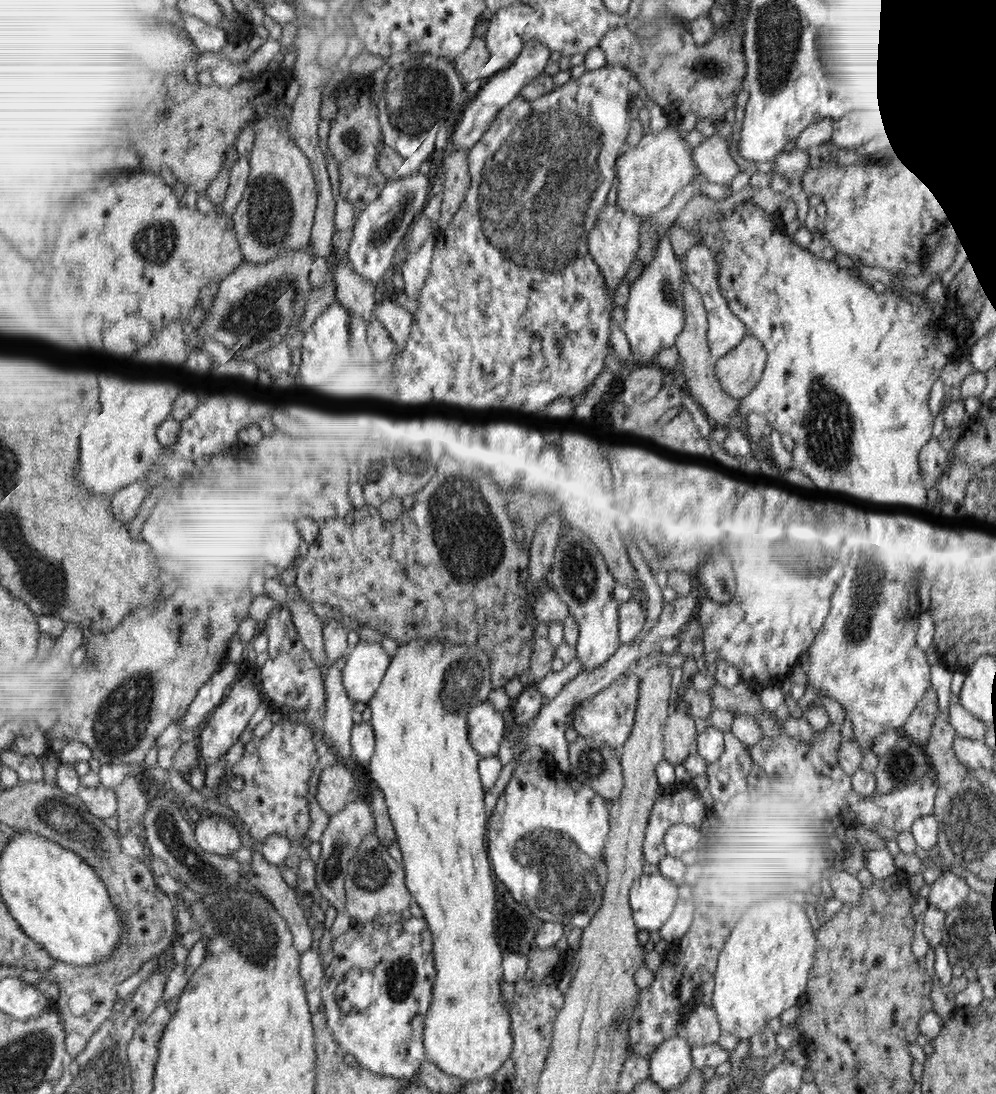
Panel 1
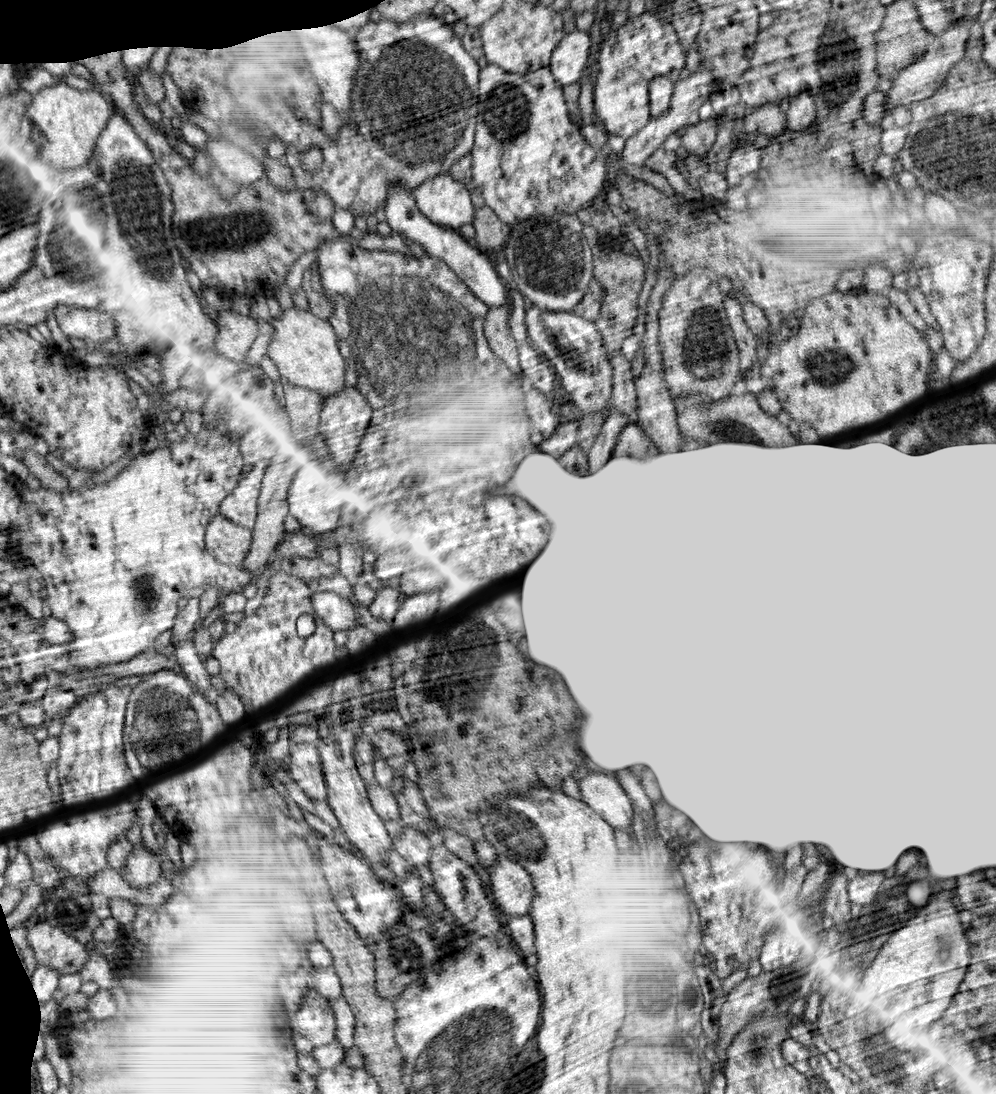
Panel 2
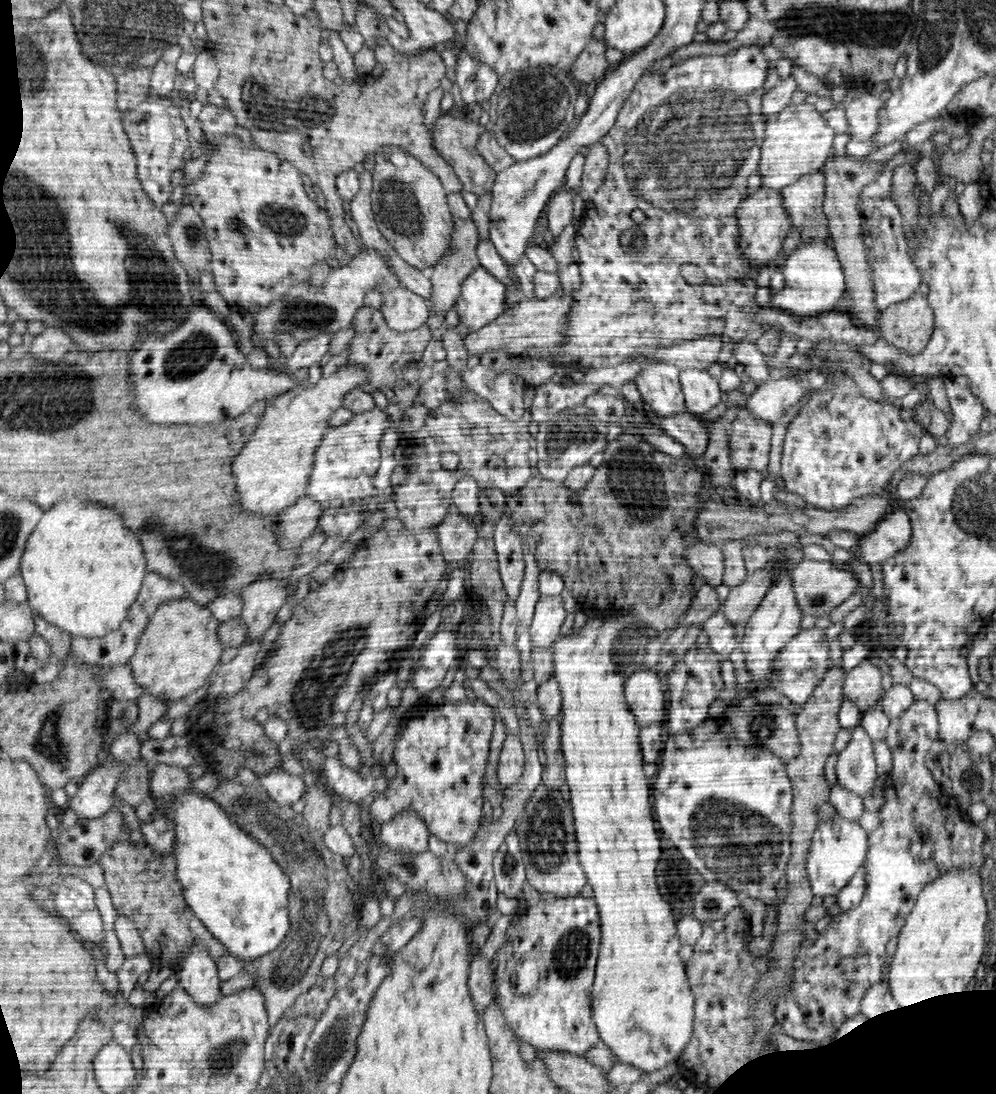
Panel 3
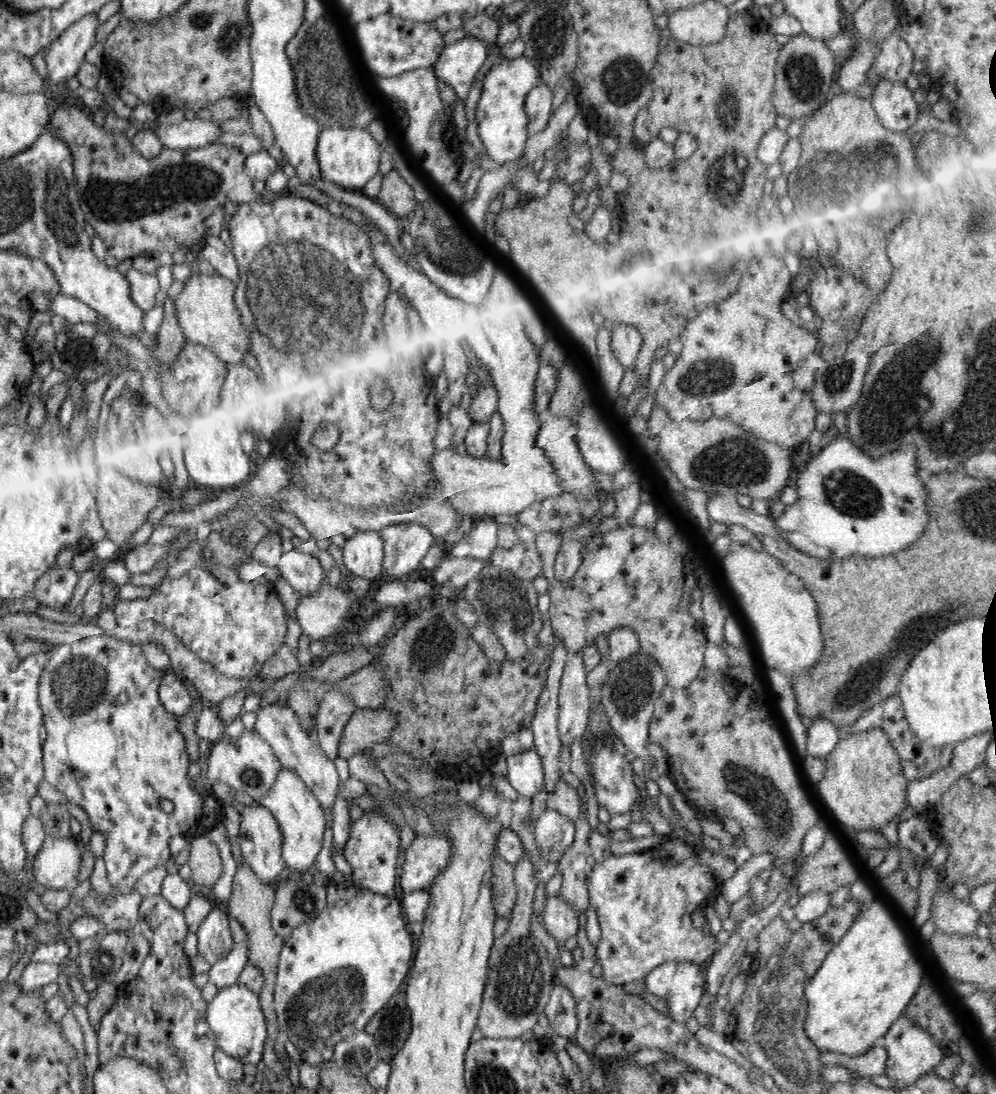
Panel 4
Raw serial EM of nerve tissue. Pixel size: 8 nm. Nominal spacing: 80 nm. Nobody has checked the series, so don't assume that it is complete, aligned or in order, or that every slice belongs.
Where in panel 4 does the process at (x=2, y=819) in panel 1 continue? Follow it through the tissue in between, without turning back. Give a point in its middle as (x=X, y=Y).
(x=767, y=1026)

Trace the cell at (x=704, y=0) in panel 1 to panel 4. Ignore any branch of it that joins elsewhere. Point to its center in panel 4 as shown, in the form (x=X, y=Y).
(x=190, y=135)

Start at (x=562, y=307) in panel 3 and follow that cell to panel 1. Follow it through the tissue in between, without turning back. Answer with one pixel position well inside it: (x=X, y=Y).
(x=116, y=425)

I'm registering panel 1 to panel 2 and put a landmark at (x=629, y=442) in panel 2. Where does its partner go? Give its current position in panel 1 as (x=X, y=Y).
(x=326, y=331)

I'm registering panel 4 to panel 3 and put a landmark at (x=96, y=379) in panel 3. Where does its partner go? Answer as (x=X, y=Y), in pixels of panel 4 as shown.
(x=944, y=503)

